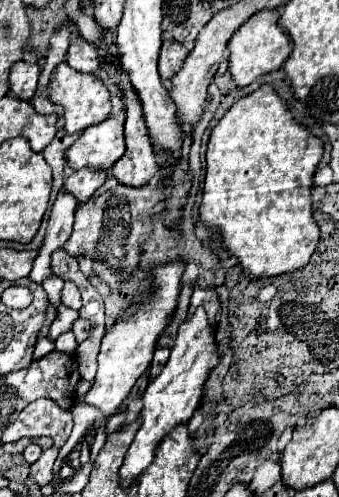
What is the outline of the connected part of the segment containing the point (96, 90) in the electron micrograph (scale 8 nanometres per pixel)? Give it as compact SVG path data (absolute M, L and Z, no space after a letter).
M59 64L57 70L53 70L47 94L49 94L49 100L53 104L63 106L63 120L65 120L65 132L67 134L81 132L81 130L109 118L109 112L111 112L109 90L93 74L81 74L81 72L73 70L73 68L69 68L67 64Z

